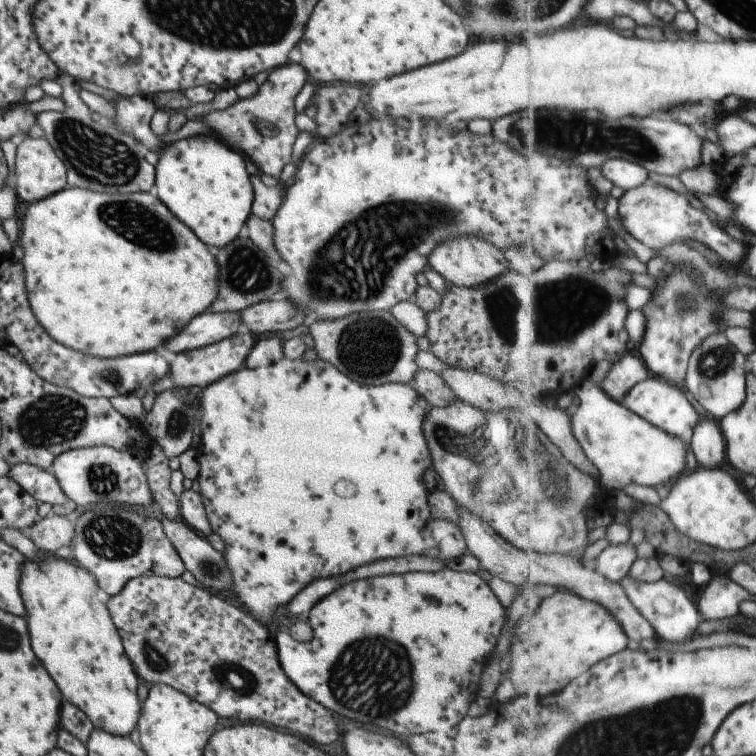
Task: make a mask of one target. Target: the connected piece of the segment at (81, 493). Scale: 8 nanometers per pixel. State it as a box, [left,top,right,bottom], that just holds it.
[48,445,154,511]

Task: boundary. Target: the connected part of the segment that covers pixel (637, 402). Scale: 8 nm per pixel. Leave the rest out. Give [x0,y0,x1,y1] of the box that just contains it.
[621,374,701,473]

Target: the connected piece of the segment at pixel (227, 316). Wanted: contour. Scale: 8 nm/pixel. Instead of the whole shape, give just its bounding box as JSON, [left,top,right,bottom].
[167,311,242,352]

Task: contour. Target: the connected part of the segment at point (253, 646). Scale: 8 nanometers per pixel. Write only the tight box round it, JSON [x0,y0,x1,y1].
[105,575,337,744]

